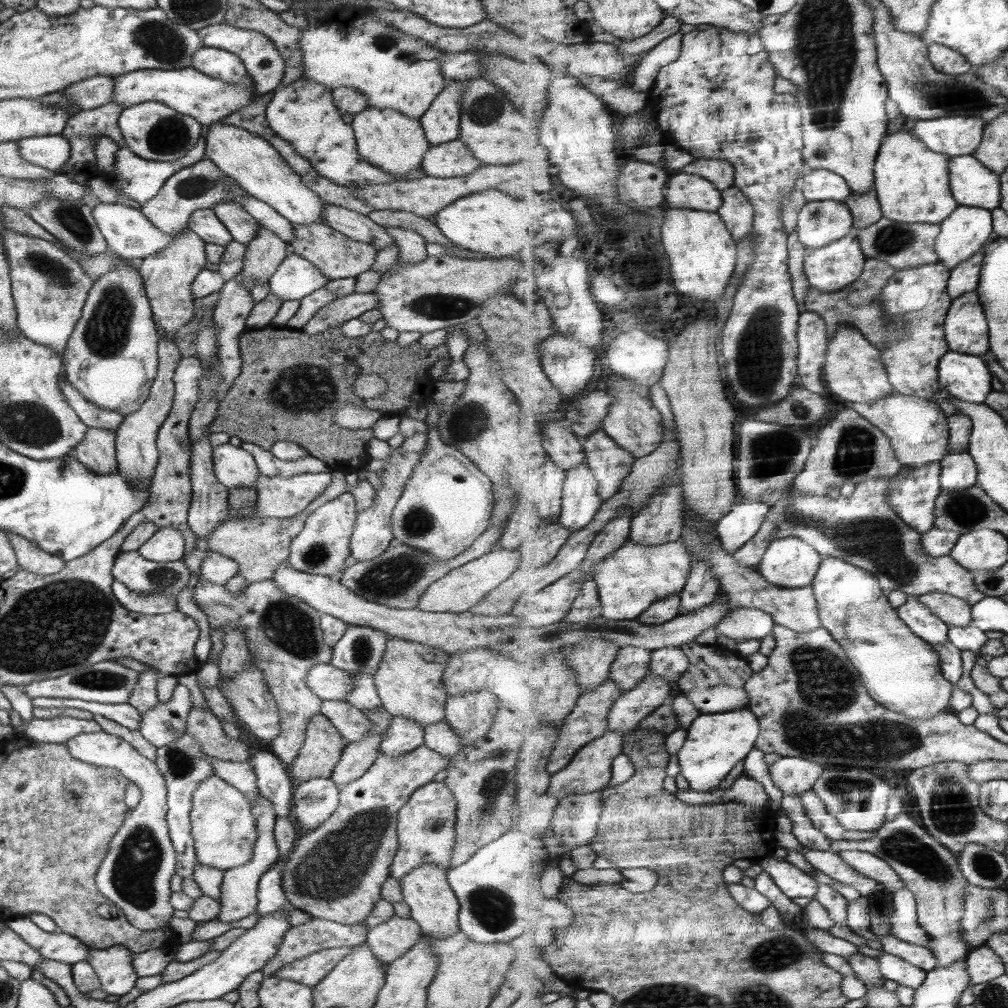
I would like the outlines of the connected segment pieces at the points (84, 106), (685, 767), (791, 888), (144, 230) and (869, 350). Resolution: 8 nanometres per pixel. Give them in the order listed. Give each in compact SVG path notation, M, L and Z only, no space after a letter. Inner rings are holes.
M90 77L60 90L78 110L90 110L113 101L113 77Z
M751 709L710 713L697 718L688 728L688 738L684 748L676 754L682 763L682 774L695 791L718 790L726 777L740 762L748 759L757 748L762 734L761 718Z
M767 856L758 860L758 863L772 875L774 881L791 898L815 898L821 884L818 884L814 878L791 864L789 861L776 856Z
M99 202L92 208L93 217L97 222L98 228L105 238L107 245L114 254L127 261L140 260L162 250L168 248L177 237L177 233L163 233L140 209L130 208L125 204L108 204Z
M844 324L838 336L831 340L825 370L828 388L837 396L842 396L845 402L872 404L897 393L894 384L890 382L882 350L854 326Z

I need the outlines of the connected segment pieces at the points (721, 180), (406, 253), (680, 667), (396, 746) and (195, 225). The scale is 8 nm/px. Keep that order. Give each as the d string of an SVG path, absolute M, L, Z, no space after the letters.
M710 158L695 160L685 166L682 172L699 174L715 182L723 192L735 186L737 180L737 168L733 162L726 159Z
M396 226L385 227L386 232L393 238L393 242L399 248L399 260L397 264L406 266L407 264L416 264L417 261L424 260L427 257L427 241L413 230L407 228L396 228Z
M665 646L653 651L651 672L677 686L690 665L691 660L681 646Z
M393 716L391 725L382 733L380 752L399 757L423 744L424 728L414 719Z
M210 208L195 210L190 215L187 225L206 244L212 243L225 247L233 239L224 223Z

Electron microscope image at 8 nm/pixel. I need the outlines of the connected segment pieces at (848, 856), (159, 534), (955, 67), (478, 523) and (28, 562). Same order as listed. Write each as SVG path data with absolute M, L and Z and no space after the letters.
M846 851L841 852L844 860L854 866L858 872L862 872L864 876L876 880L886 886L891 892L906 888L907 884L900 878L900 874L894 870L880 856L868 852Z
M159 527L137 551L140 556L158 562L182 559L187 552L185 538L170 527Z
M945 44L929 45L929 57L939 71L960 78L974 69L970 58L962 54L962 51Z
M452 448L454 450L454 458L424 458L421 457L420 463L414 468L412 475L408 479L400 498L397 500L396 506L393 508L392 517L392 532L393 538L399 540L402 544L407 544L412 548L419 548L424 552L429 552L431 556L435 556L436 560L450 560L458 554L462 554L467 548L489 527L491 524L492 511L496 501L496 491L494 489L494 484L486 473L479 470L474 462L471 462L468 457L464 456L462 452L458 449Z
M4 530L4 532L12 543L20 568L46 576L56 574L64 568L65 560L42 550L34 542L23 536L18 536L18 534L9 532L9 530Z

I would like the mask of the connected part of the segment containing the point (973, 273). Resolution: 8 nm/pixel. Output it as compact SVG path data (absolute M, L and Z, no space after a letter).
M994 233L976 255L953 270L953 276L949 284L949 293L954 300L960 298L963 294L979 289L980 283L983 281L983 270L988 247L999 239L1000 237Z

